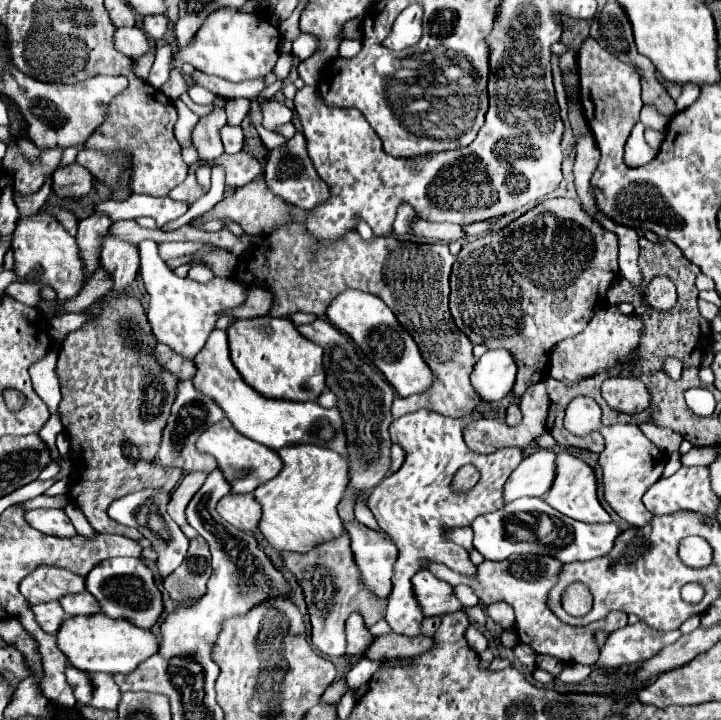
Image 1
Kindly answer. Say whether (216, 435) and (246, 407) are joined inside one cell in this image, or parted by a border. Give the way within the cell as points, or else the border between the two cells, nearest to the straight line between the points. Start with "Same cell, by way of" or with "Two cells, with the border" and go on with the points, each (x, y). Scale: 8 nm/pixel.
Two cells, with the border (225, 418), (228, 418), (241, 434), (248, 436), (252, 441), (257, 441), (269, 447), (272, 451), (278, 452)

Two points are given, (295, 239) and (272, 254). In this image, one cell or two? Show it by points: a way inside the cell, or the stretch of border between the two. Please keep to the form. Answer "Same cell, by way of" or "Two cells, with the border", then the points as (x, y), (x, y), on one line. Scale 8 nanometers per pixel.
Same cell, by way of (281, 247)

